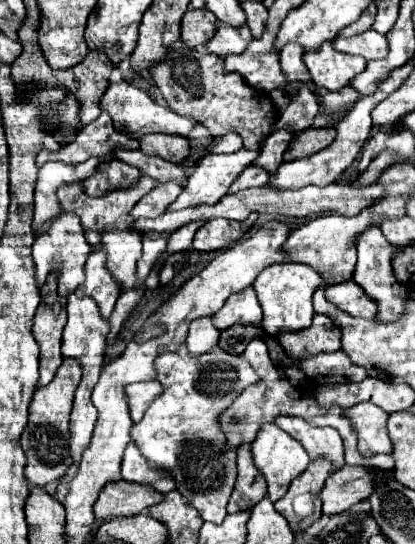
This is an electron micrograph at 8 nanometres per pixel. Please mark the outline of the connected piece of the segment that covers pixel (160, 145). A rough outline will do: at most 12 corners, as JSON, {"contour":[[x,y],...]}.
{"contour":[[146,135],[142,153],[182,163],[190,141],[178,135]]}

